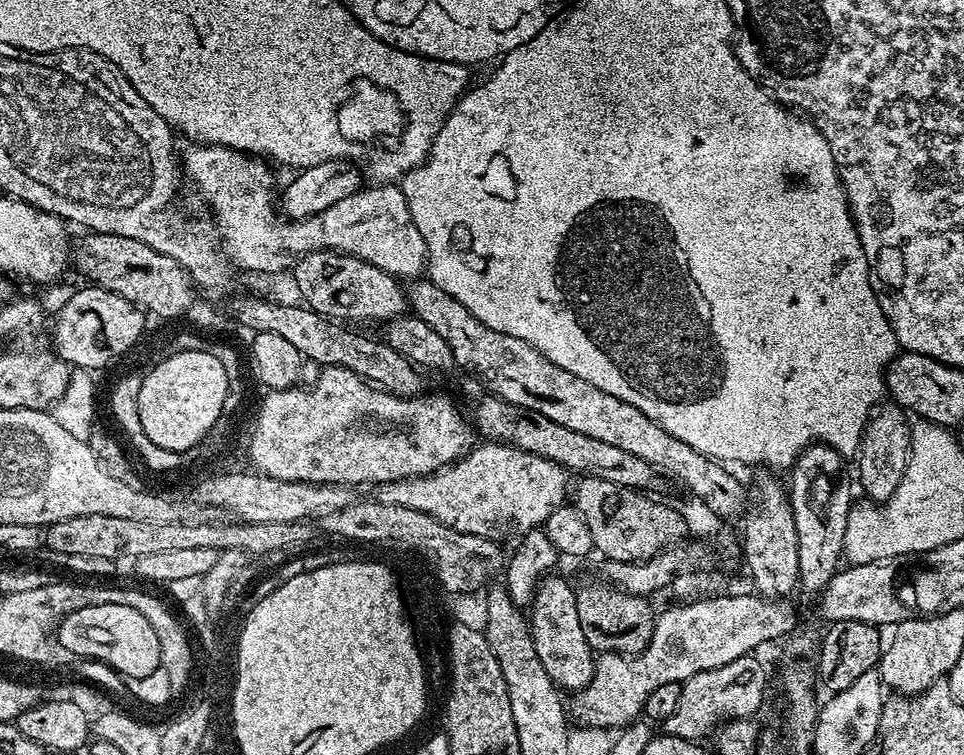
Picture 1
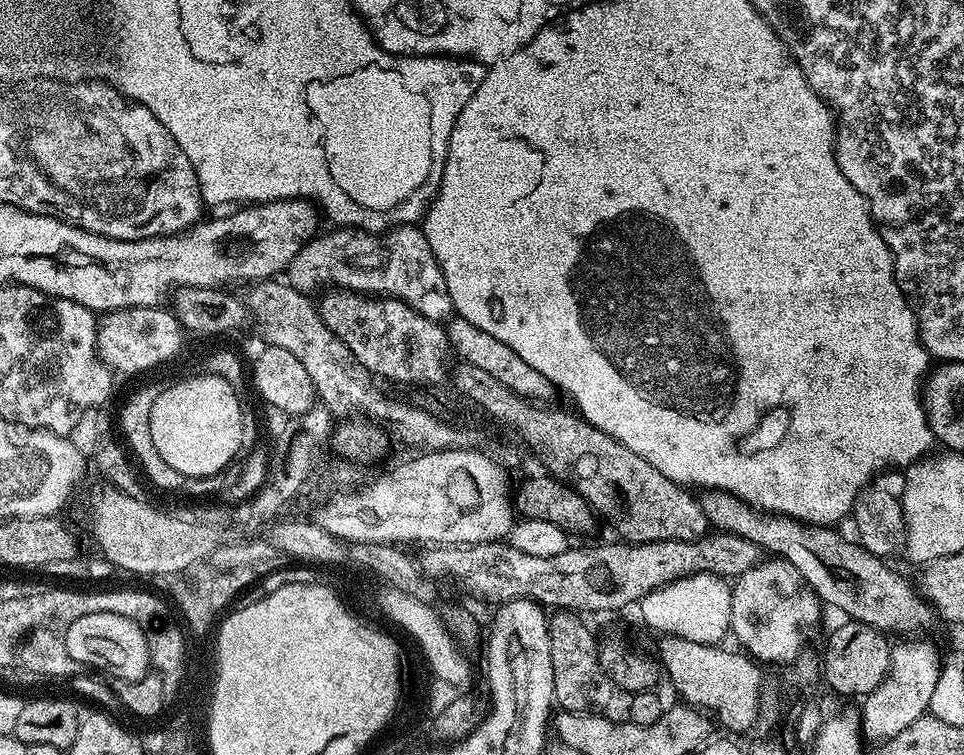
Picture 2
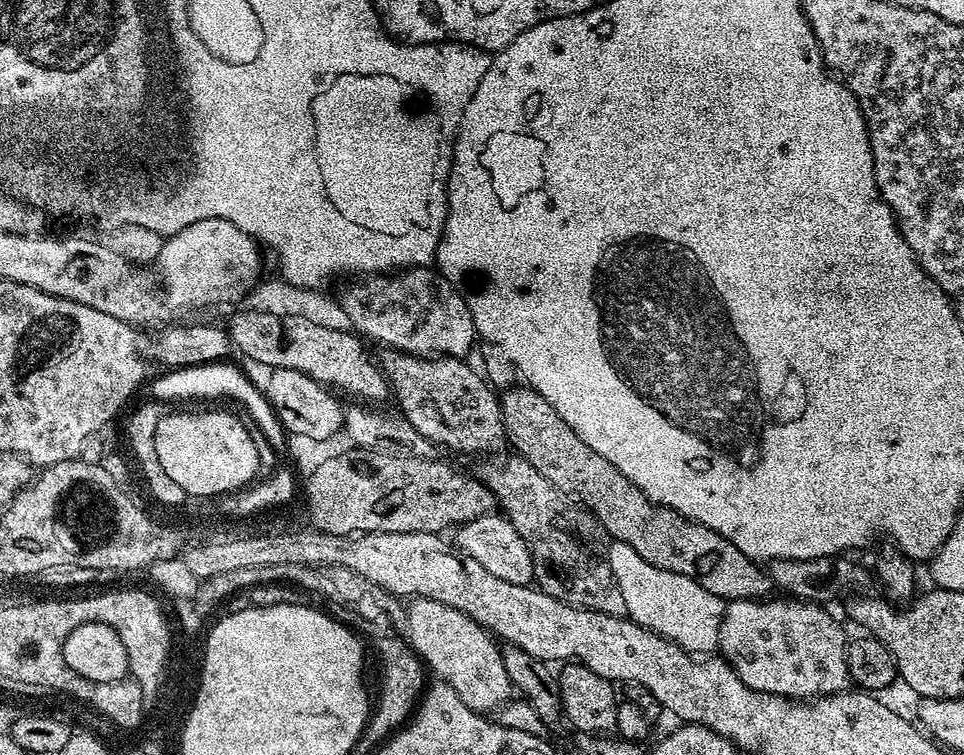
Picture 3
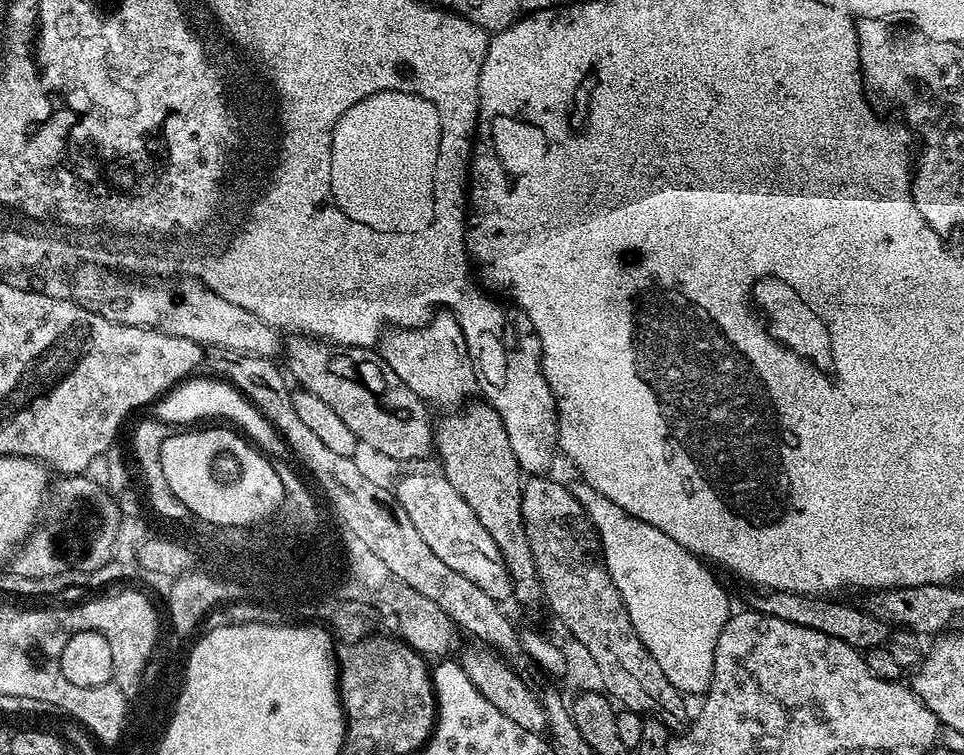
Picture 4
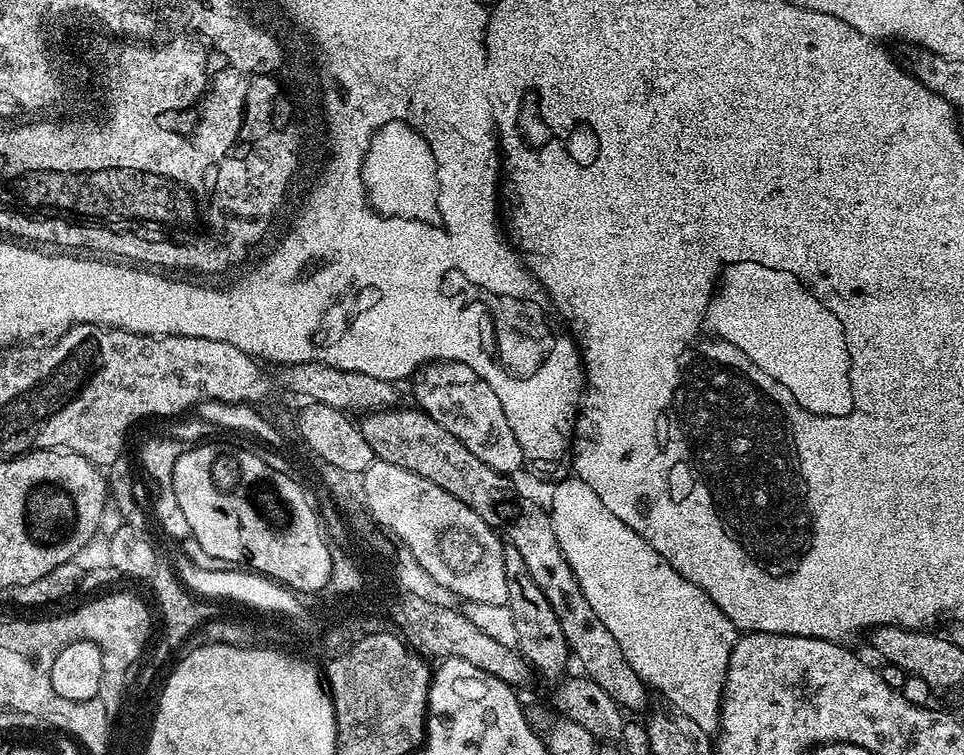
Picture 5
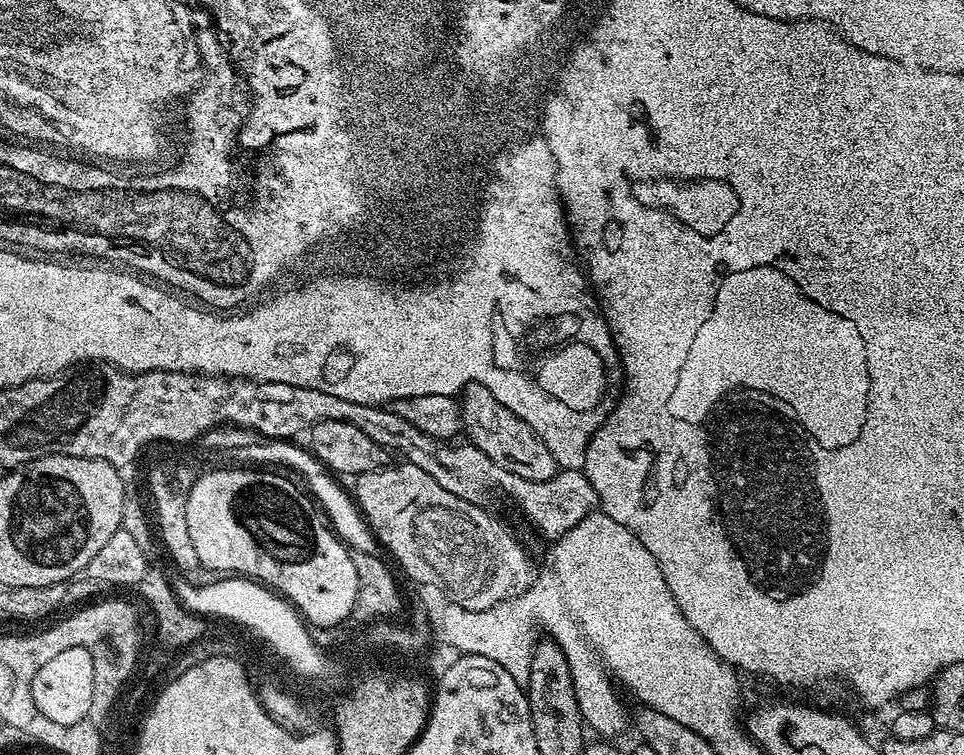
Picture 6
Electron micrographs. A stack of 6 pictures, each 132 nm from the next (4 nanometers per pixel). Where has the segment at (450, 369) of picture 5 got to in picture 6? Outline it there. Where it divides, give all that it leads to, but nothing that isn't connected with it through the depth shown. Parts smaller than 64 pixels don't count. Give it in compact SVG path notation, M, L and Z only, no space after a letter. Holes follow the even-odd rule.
M466 384L458 399L462 432L467 443L482 450L490 462L498 462L502 470L510 470L510 474L518 474L518 478L526 478L530 482L546 482L546 478L558 471L554 454L546 450L542 438L538 438L538 434L534 434L534 430L530 430L530 426L526 426L518 414L506 410L506 406L502 406L502 402L498 402L498 398L486 390L486 386Z

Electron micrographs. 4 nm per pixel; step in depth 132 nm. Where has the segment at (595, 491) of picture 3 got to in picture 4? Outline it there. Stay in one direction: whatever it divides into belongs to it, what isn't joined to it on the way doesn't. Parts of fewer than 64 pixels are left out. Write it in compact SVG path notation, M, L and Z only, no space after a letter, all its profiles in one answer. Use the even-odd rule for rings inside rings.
M768 592L760 594L754 604L755 611L773 616L774 618L782 618L782 622L794 622L798 626L810 626L810 630L822 630L822 634L830 634L830 638L838 638L842 642L846 642L846 646L857 650L867 650L870 648L883 648L889 640L890 626L886 622L882 622L878 618L874 618L872 613L863 607L855 608L852 604L839 604L836 598L821 598L819 596L803 596L802 594L794 594L793 592Z

